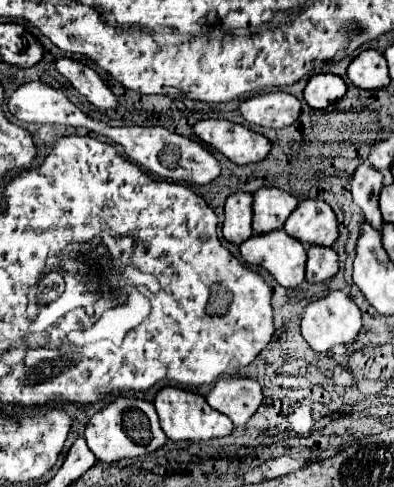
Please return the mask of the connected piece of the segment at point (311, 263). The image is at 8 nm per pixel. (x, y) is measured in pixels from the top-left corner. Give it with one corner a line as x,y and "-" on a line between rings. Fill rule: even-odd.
309,246
307,248
307,280
309,282
325,282
333,278
339,270
337,254
333,248

